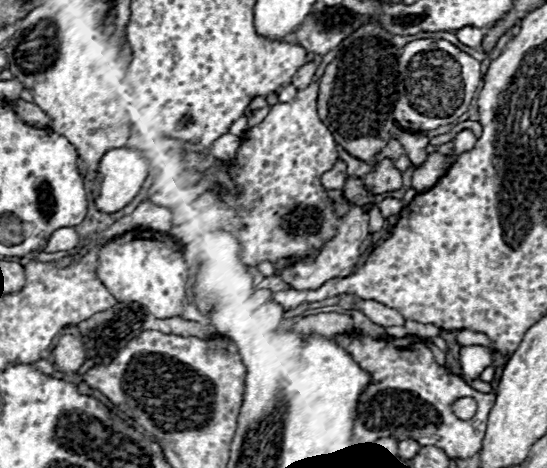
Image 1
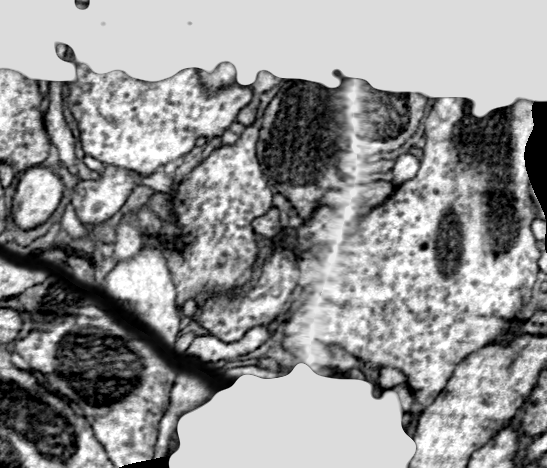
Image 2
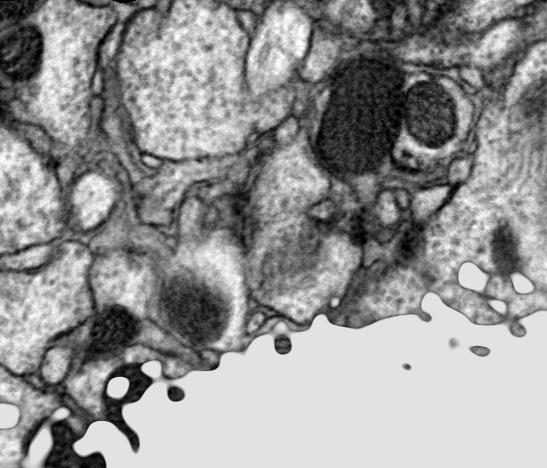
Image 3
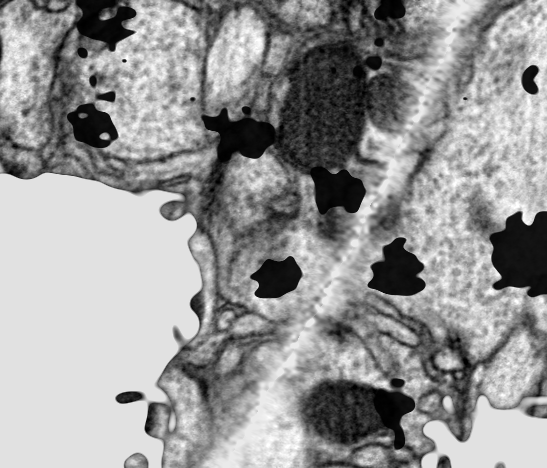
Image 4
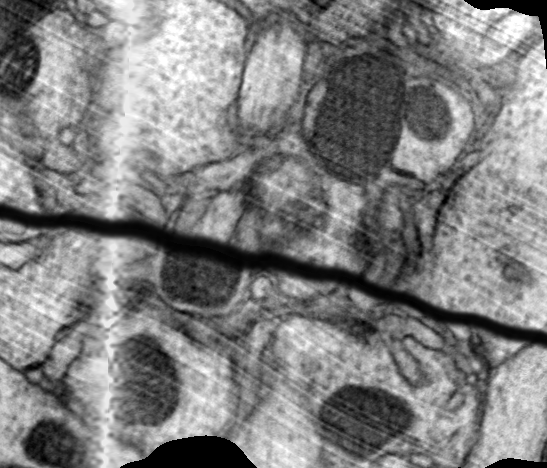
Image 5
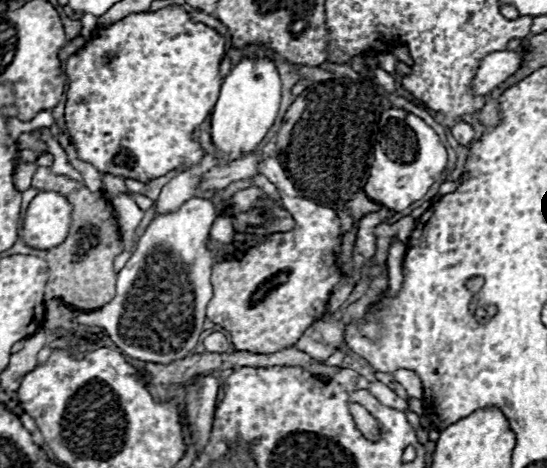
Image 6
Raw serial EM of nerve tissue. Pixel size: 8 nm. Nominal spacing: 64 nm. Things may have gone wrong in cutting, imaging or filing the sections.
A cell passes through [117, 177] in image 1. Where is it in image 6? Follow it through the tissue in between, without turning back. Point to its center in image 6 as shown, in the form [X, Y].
[47, 222]

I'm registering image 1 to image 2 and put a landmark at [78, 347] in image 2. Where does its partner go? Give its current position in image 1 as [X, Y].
[144, 374]

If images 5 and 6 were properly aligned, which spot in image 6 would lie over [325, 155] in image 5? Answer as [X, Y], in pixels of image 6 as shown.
[297, 177]

